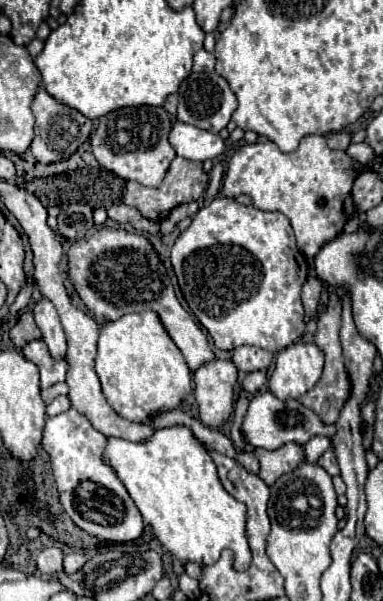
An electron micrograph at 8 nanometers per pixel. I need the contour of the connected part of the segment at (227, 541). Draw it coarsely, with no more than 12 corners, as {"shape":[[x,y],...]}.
{"shape":[[188,426],[104,462],[178,560],[250,566],[246,506]]}

